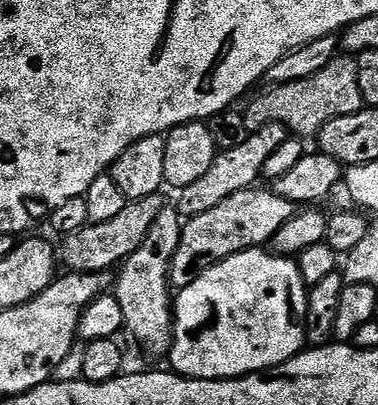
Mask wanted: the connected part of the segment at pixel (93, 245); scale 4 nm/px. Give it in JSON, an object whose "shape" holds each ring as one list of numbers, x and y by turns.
{"shape":[[162,194,150,195,144,199,136,199,128,202,125,209,121,209,121,213,117,213,117,217,113,217,113,221,105,221,104,223,88,223,86,227,82,227,77,233,66,236,61,243,61,263,63,263,68,272,78,273,81,275,96,275,98,271,111,271,118,268,125,260,127,260,134,251,139,248,141,241,145,241,145,237,153,225,157,221,157,215,161,213,165,206,165,200]]}

